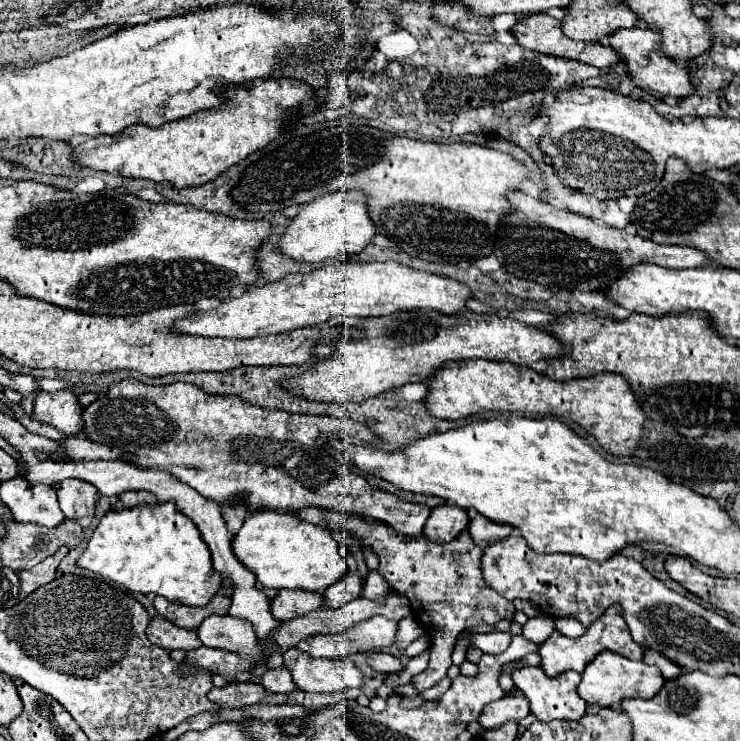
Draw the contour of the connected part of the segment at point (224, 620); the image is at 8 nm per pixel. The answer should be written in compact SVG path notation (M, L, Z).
M229 615L207 617L197 633L205 647L225 649L243 659L253 659L255 663L257 659L263 659L263 647L259 645L257 635L251 631L251 625L243 623L243 619L231 619Z

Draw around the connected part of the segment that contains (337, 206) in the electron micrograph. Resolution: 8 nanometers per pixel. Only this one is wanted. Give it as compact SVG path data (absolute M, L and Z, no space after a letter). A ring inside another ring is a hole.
M339 191L327 193L299 209L287 227L285 235L279 239L279 249L297 261L323 261L339 255L361 253L375 237L377 227L369 217L367 195L363 191Z

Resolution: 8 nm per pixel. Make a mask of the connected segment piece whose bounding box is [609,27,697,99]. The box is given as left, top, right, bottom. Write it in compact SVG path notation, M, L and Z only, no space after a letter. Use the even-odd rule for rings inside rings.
M633 27L633 29L615 31L615 35L609 37L609 45L625 59L625 63L629 65L629 73L631 73L633 81L641 89L651 93L653 97L657 97L657 99L689 97L697 91L697 87L691 81L689 69L679 67L671 57L663 55L663 51L661 51L661 33L659 31L651 31L647 27Z

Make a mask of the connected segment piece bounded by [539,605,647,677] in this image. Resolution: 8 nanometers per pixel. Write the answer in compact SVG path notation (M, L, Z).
M611 605L597 621L593 621L585 635L577 637L577 639L571 639L571 637L565 637L563 633L559 633L557 629L553 629L553 633L547 637L547 641L539 647L539 653L541 653L541 669L555 677L567 669L575 669L579 673L583 673L583 667L587 667L587 663L601 651L615 651L627 659L633 659L633 661L641 661L643 659L643 653L647 651L643 645L639 645L631 633L629 633L629 627L623 619L623 607L621 605Z

